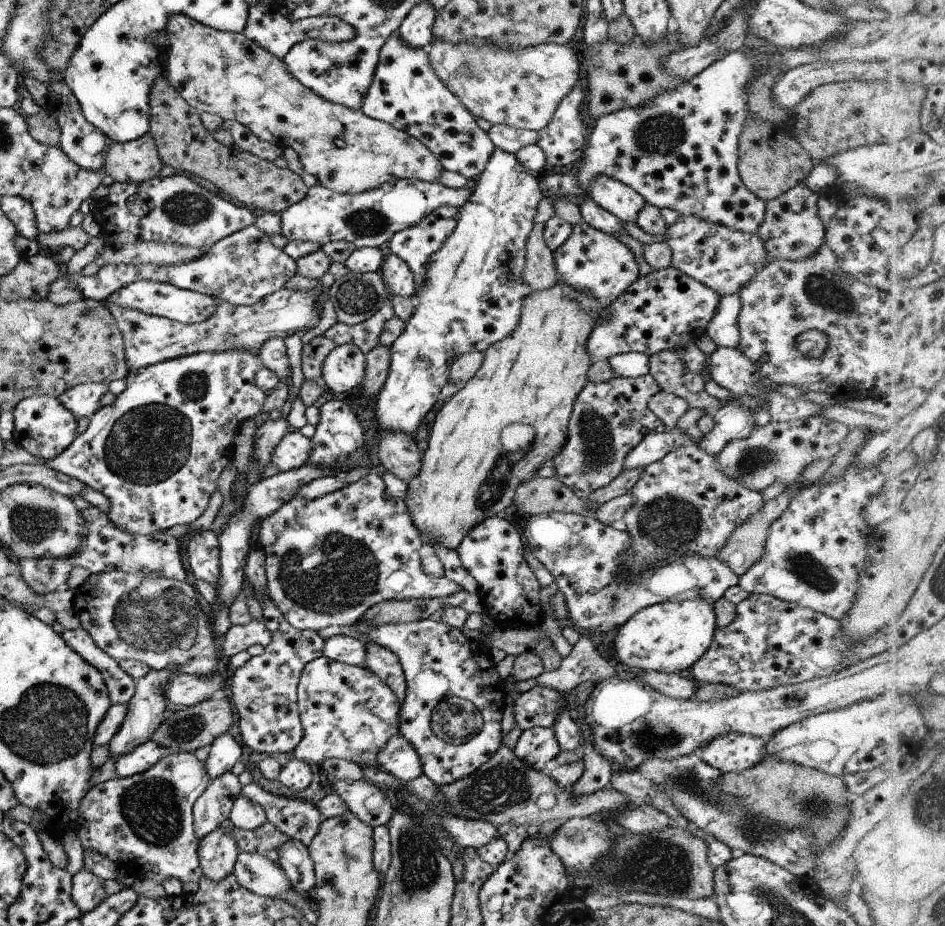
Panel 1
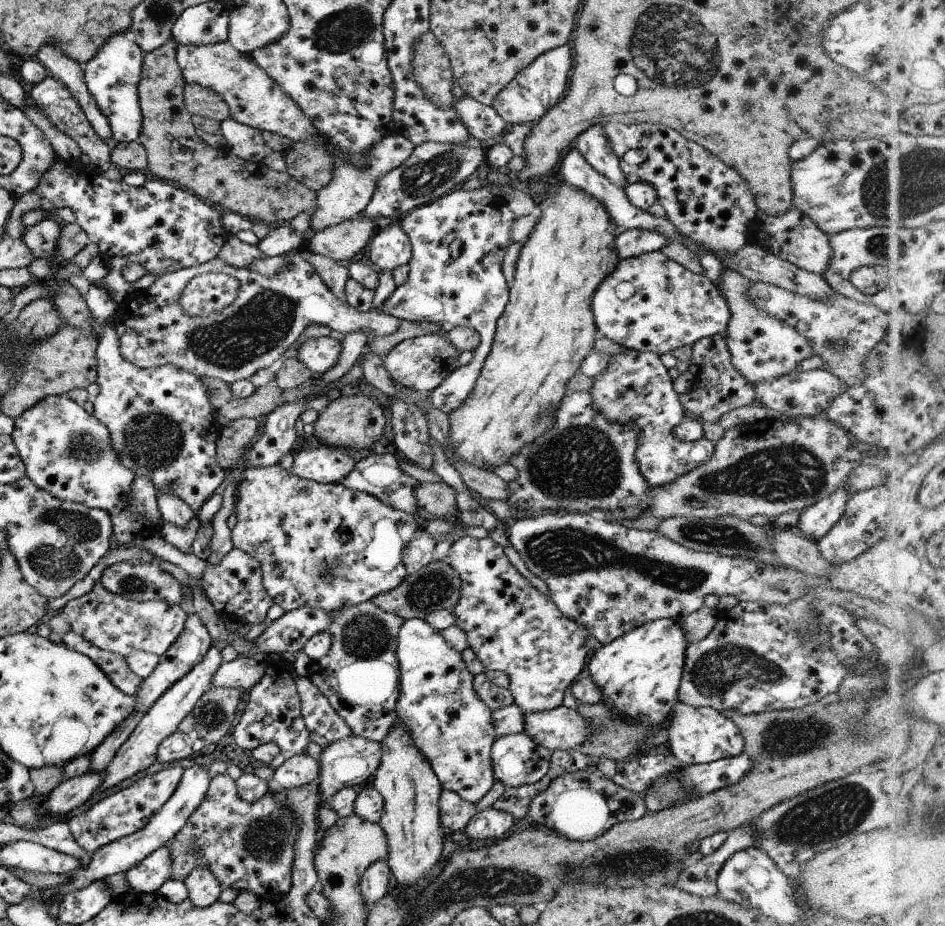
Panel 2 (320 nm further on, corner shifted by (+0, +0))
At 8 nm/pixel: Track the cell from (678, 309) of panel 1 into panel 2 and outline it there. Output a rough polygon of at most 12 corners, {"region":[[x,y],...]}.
{"region":[[661,251],[591,299],[603,337],[657,356],[724,336],[714,282]]}

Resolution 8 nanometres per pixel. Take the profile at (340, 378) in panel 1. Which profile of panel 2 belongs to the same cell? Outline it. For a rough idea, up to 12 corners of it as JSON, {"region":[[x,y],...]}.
{"region":[[329,335],[305,339],[295,357],[321,376],[333,366],[340,342]]}

